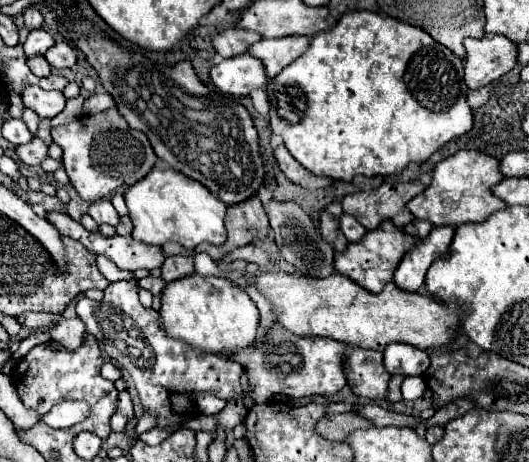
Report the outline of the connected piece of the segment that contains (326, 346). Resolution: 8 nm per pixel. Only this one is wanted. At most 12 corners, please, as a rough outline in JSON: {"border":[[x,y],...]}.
{"border":[[278,325],[230,355],[254,401],[334,395],[346,343],[302,339]]}

